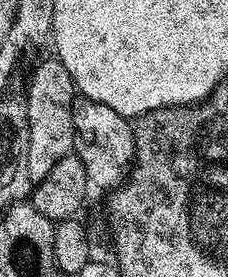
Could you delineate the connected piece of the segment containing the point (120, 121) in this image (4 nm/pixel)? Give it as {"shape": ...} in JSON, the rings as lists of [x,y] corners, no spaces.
{"shape":[[[80,97],[71,107],[72,128],[75,130],[73,153],[81,160],[85,176],[92,187],[114,188],[124,181],[125,171],[133,158],[133,126],[113,108]]]}

